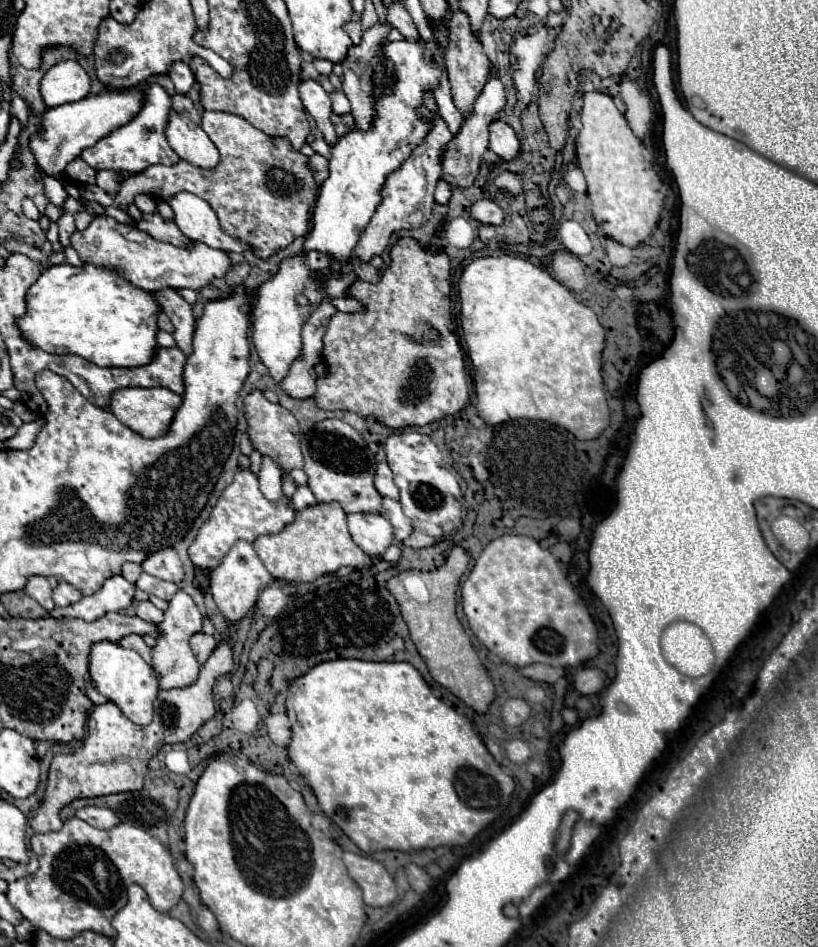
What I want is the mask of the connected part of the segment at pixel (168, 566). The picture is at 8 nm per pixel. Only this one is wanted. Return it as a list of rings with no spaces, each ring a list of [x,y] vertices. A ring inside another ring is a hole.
[[[162,548],[162,550],[154,552],[154,554],[150,554],[142,562],[142,570],[156,576],[156,578],[176,582],[176,584],[184,578],[184,570],[182,570],[180,558],[178,558],[174,548]]]

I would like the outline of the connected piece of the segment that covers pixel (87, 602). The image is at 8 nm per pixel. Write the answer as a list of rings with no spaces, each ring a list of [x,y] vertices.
[[[112,576],[108,578],[98,592],[82,596],[78,602],[66,606],[66,608],[54,608],[50,614],[54,618],[58,616],[72,616],[82,620],[96,620],[98,616],[104,616],[106,612],[118,612],[132,604],[136,584],[128,582],[124,576]]]

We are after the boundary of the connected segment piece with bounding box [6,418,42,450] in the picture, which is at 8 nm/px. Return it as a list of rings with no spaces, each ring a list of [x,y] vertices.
[[[36,418],[30,424],[22,424],[18,428],[18,432],[6,442],[6,448],[12,448],[12,450],[28,450],[34,444],[36,434],[40,432],[40,426],[42,426],[42,418]]]

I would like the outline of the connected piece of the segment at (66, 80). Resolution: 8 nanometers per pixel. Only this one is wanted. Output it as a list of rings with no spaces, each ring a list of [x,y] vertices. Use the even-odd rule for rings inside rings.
[[[62,60],[54,64],[40,82],[40,92],[46,106],[60,106],[64,102],[82,100],[90,90],[90,78],[76,60]]]

